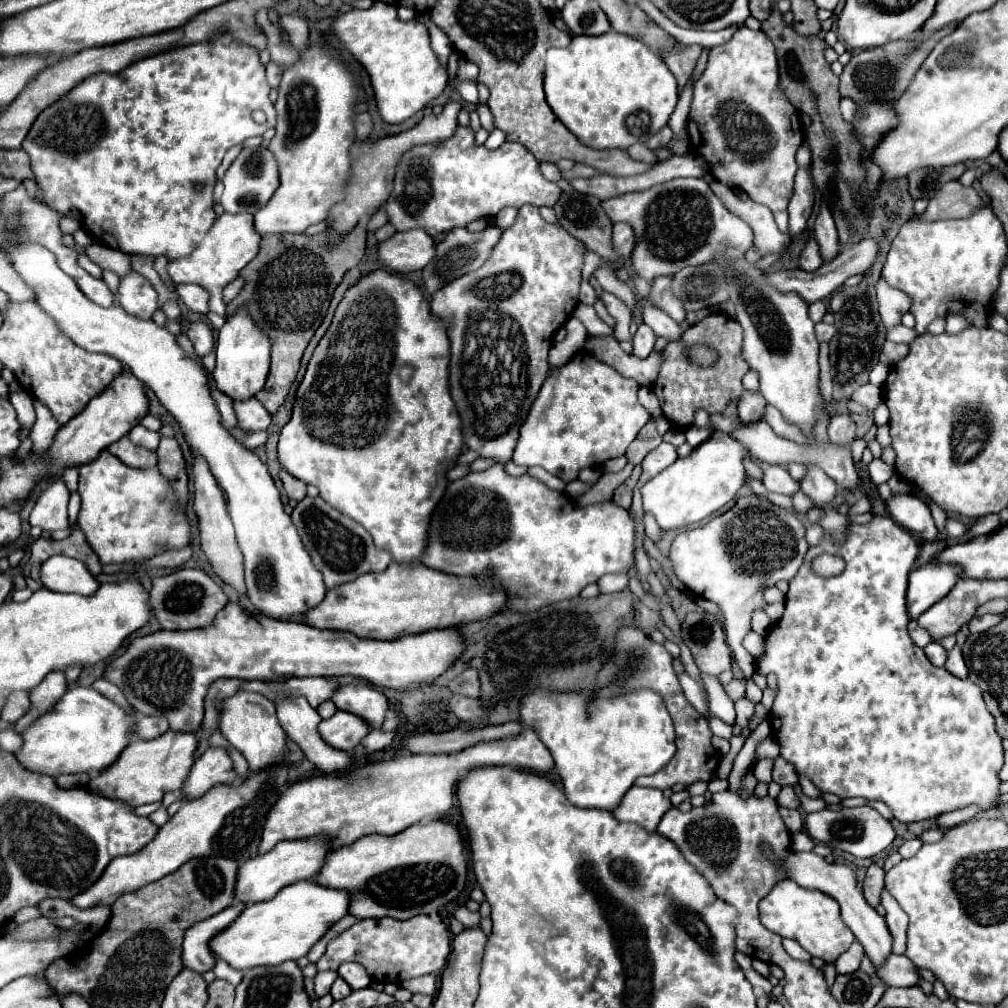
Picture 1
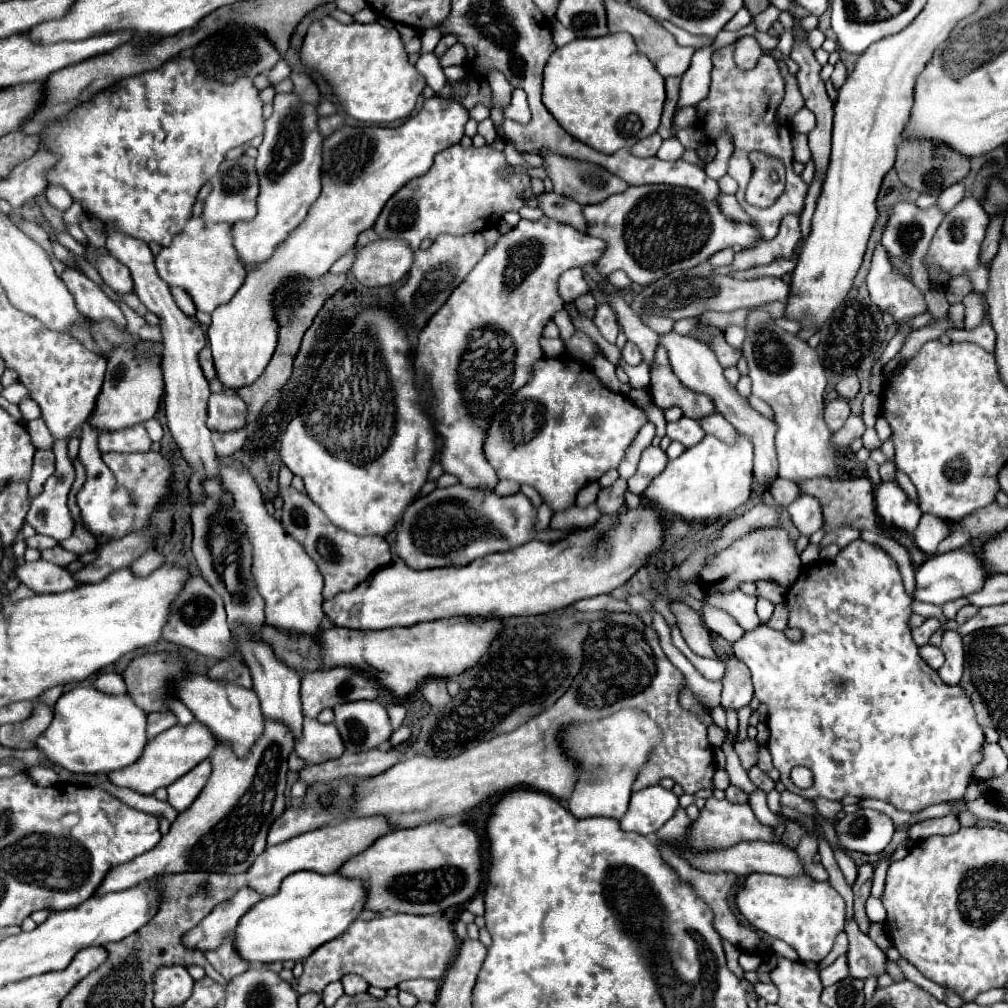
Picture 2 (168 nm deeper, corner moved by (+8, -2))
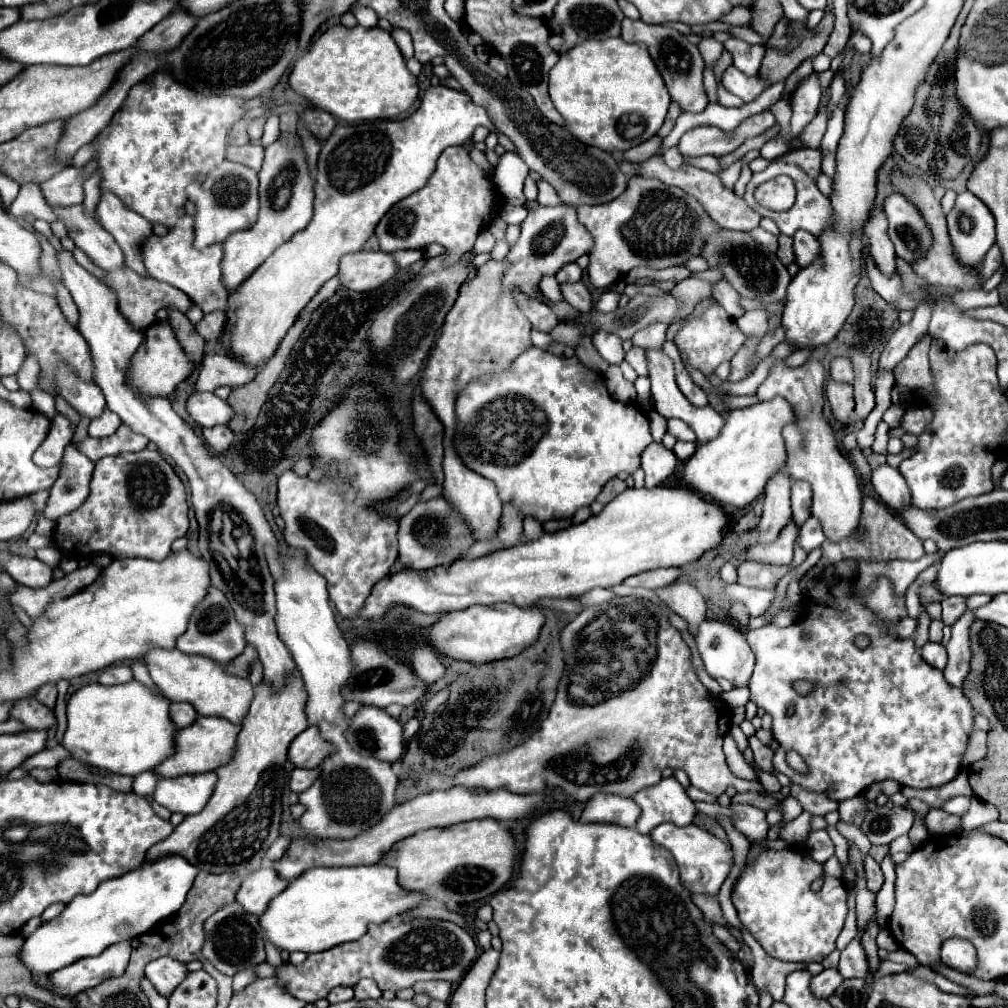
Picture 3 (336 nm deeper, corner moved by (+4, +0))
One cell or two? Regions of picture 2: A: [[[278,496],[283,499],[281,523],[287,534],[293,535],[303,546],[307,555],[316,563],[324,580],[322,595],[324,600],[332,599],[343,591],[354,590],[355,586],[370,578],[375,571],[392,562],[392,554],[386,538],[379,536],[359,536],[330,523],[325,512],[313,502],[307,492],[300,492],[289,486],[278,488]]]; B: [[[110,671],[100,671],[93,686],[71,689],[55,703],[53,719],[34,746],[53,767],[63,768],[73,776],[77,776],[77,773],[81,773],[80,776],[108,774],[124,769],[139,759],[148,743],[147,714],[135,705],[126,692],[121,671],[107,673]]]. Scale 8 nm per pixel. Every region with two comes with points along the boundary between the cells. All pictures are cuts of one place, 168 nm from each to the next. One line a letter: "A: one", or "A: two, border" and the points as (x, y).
A: one
B: two, border (93, 686), (106, 694), (116, 695), (125, 692)

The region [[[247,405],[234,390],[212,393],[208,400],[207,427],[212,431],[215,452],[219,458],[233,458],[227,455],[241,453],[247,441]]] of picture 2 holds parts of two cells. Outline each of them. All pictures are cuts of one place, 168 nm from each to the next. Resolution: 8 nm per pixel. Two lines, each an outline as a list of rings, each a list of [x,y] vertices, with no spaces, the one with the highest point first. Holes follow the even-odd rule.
[[[234,390],[212,393],[208,400],[207,427],[212,432],[228,433],[248,425],[247,405]]]
[[[243,428],[228,433],[212,432],[212,440],[219,460],[233,458],[227,455],[233,455],[235,451],[237,454],[241,453],[244,443],[247,441],[247,431]]]

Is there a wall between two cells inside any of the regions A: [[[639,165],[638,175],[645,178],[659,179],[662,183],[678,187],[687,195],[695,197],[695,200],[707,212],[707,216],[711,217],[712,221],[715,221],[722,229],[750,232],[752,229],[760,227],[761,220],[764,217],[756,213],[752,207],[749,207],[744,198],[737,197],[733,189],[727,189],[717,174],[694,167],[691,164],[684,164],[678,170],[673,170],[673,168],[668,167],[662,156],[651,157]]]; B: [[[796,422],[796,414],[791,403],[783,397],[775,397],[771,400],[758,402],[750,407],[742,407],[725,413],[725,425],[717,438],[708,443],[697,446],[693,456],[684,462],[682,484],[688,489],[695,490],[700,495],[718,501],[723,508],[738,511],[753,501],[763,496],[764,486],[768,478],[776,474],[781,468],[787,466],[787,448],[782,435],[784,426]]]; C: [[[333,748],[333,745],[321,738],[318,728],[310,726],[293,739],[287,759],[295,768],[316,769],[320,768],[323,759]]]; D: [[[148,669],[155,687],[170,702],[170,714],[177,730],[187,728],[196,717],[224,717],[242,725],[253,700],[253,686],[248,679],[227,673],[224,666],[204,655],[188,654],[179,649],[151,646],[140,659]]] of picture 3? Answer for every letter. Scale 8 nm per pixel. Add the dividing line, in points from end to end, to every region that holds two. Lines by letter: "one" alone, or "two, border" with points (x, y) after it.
A: one
B: one
C: one
D: two, border (170, 702), (188, 702), (198, 715)

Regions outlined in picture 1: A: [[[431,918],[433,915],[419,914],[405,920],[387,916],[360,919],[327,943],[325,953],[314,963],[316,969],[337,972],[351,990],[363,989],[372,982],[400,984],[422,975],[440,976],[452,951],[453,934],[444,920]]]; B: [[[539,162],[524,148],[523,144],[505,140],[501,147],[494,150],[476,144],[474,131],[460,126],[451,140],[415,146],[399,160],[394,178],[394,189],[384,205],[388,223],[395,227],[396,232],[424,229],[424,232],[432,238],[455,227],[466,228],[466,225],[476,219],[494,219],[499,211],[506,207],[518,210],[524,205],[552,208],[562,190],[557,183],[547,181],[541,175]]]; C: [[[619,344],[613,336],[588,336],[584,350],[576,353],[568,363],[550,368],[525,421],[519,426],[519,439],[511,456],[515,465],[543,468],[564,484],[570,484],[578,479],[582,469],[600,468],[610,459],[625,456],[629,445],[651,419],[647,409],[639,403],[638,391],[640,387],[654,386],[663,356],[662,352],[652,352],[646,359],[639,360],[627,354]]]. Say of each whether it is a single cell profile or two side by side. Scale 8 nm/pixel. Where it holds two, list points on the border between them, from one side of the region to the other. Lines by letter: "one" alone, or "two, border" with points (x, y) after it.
A: two, border (335, 971), (343, 962), (355, 962), (364, 968), (372, 981)
B: one
C: two, border (584, 349), (598, 360), (612, 367), (620, 375), (633, 379), (640, 386)

